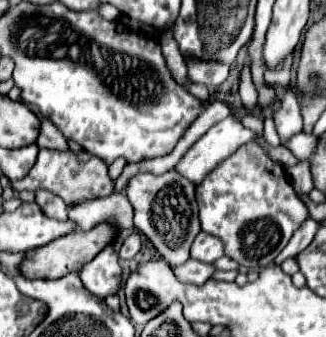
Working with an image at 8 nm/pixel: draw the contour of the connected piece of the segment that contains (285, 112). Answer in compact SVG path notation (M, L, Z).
M277 85L277 95L281 97L281 109L272 114L272 117L275 119L275 127L281 137L281 143L287 143L293 135L301 133L301 129L303 129L301 105L299 105L299 99L297 99L295 91L291 89L291 85L285 91Z

